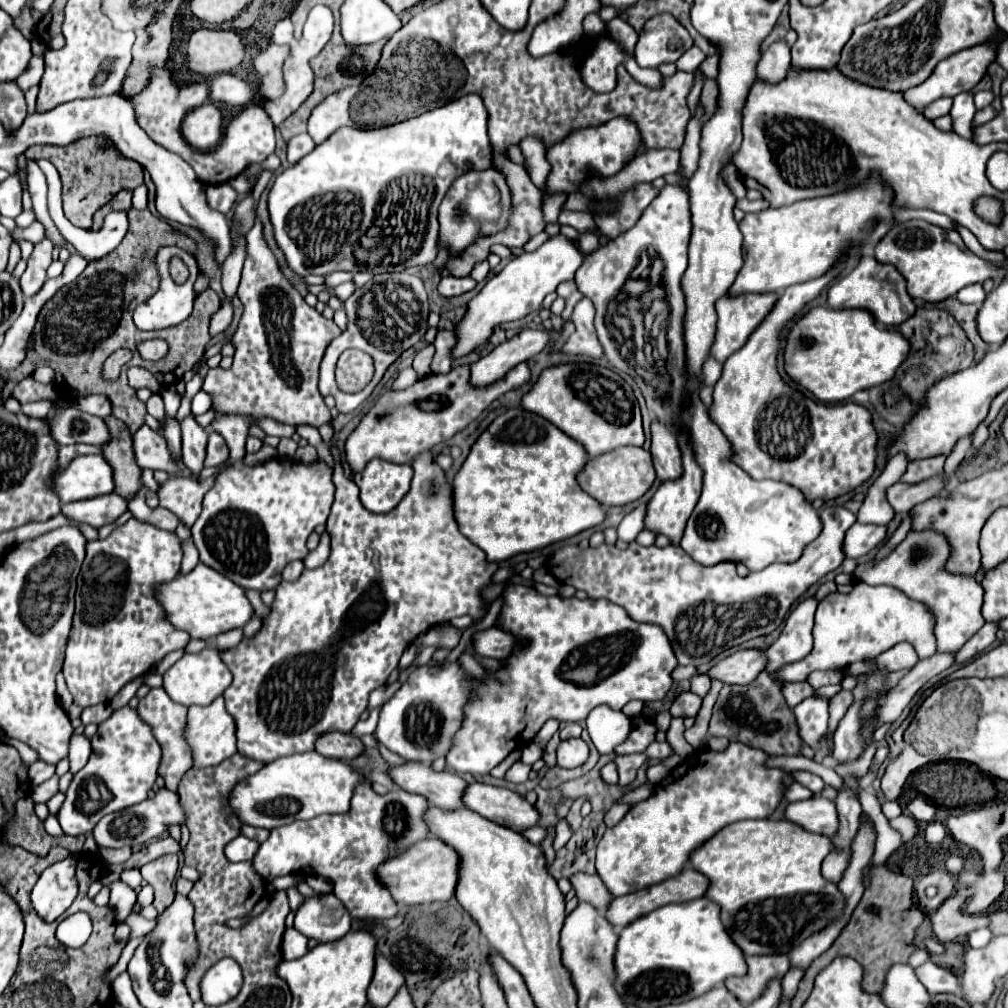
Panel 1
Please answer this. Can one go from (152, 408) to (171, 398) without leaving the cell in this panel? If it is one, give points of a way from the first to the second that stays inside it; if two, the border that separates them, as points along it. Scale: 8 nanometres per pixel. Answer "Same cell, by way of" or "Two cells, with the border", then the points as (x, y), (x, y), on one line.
Two cells, with the border (160, 393), (164, 402), (166, 419)

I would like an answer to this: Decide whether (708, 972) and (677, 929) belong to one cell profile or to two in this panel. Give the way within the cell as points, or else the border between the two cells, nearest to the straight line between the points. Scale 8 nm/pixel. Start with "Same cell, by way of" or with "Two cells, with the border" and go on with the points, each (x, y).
Same cell, by way of (690, 952)

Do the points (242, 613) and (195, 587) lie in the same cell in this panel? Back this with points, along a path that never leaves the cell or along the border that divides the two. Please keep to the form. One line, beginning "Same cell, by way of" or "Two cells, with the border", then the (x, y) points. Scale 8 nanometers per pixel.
Same cell, by way of (228, 605), (212, 601)

